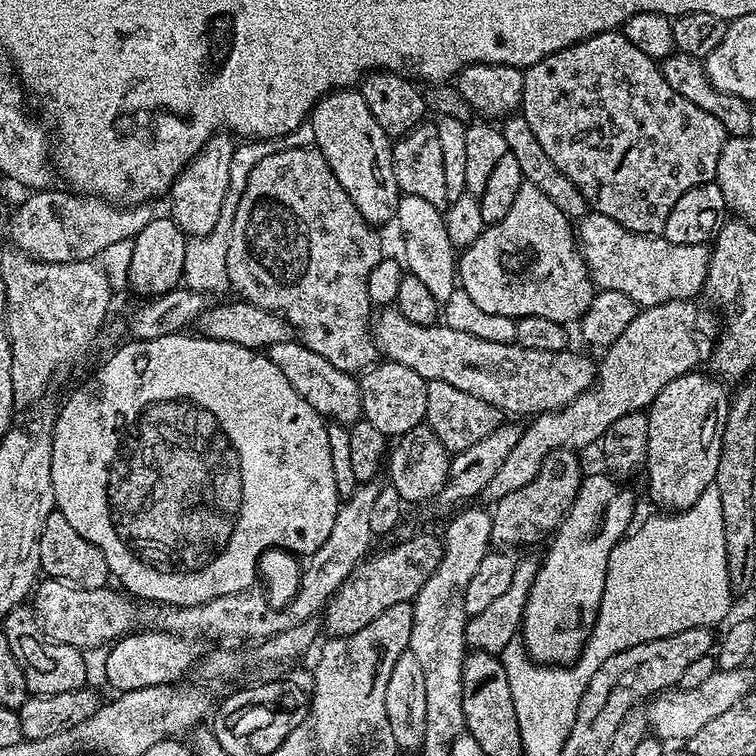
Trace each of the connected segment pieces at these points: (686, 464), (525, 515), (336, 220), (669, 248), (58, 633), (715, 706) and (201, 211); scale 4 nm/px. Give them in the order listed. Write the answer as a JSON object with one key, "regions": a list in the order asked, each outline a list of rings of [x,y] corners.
{"regions":[[[[693,370],[676,376],[662,389],[647,409],[650,422],[648,443],[648,492],[657,509],[681,512],[707,488],[713,487],[718,474],[718,454],[722,454],[722,430],[728,413],[730,392],[715,375],[703,376]]],[[[555,448],[542,462],[538,474],[534,474],[534,478],[526,482],[526,486],[521,486],[495,501],[491,509],[493,545],[532,544],[544,535],[547,537],[555,533],[580,489],[582,471],[580,472],[580,460],[576,456],[579,455],[573,449]]],[[[315,147],[273,150],[250,172],[245,192],[234,214],[226,270],[235,295],[284,317],[301,344],[322,354],[330,366],[359,374],[378,360],[376,340],[372,336],[374,305],[368,293],[370,270],[382,258],[380,236],[375,227],[358,214],[350,194],[342,190],[326,158]]],[[[589,211],[579,221],[578,243],[584,254],[584,264],[592,276],[593,285],[600,290],[618,290],[618,294],[626,294],[626,298],[634,298],[634,302],[640,308],[658,306],[671,300],[690,300],[703,293],[710,255],[707,243],[675,244],[664,239],[660,234],[640,236],[637,232],[618,226],[614,218],[606,218],[606,214],[598,214],[594,211]]],[[[41,579],[34,589],[34,607],[44,635],[81,650],[103,648],[117,638],[127,636],[137,627],[136,608],[123,591],[113,588],[105,586],[86,590],[64,580]]],[[[747,667],[717,670],[714,674],[710,674],[710,678],[706,678],[706,682],[701,682],[698,686],[677,687],[675,690],[665,690],[651,697],[646,704],[649,729],[661,741],[686,742],[691,736],[698,734],[698,730],[702,730],[702,726],[706,726],[706,722],[718,718],[718,714],[730,710],[730,706],[734,706],[734,702],[738,702],[753,691],[754,684],[752,684],[752,676],[748,671]]],[[[228,134],[210,137],[204,144],[204,149],[184,167],[184,171],[172,183],[170,216],[183,230],[185,237],[208,235],[217,225],[218,214],[221,213],[222,202],[225,201],[227,187],[230,186],[230,162],[237,145],[237,141]]]]}

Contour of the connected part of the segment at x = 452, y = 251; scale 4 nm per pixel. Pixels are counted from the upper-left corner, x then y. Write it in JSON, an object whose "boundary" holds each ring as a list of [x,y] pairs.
{"boundary":[[[401,195],[395,223],[400,224],[400,232],[404,235],[402,260],[407,271],[414,278],[419,278],[436,300],[448,300],[458,286],[458,252],[450,242],[450,234],[446,234],[444,212],[422,198]]]}

